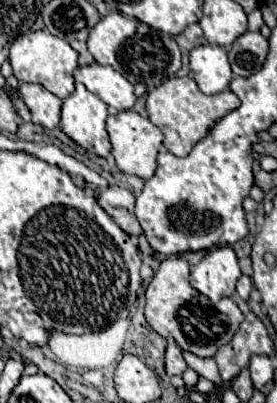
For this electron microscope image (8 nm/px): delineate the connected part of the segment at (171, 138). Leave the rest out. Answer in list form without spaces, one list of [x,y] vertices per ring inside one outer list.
[[[174,76],[174,78],[168,78],[164,80],[158,88],[154,88],[150,94],[148,94],[148,100],[146,100],[146,112],[148,112],[148,118],[152,124],[156,124],[162,132],[164,132],[164,146],[174,154],[174,156],[186,156],[200,138],[206,136],[206,132],[210,130],[210,126],[226,116],[230,110],[238,108],[240,106],[240,100],[234,92],[230,90],[224,90],[220,94],[214,94],[214,96],[208,96],[208,94],[202,94],[198,90],[198,84],[194,78],[190,76]]]

